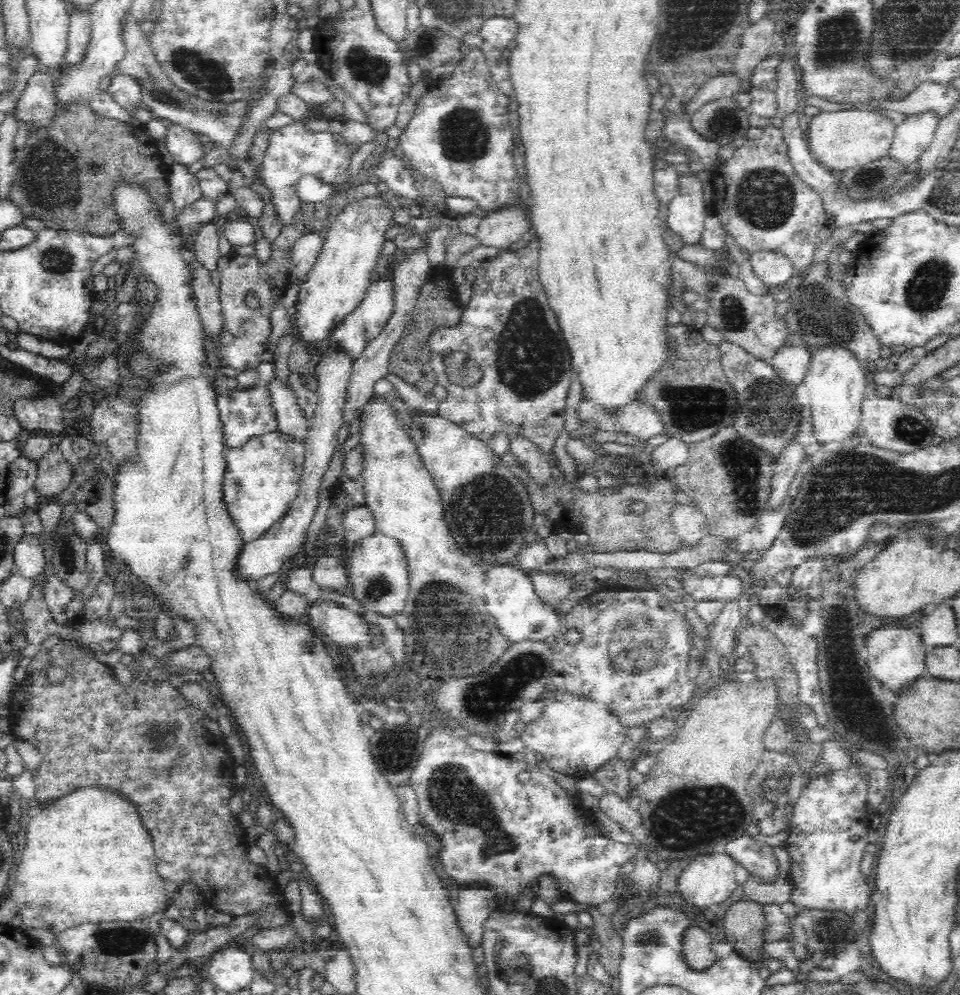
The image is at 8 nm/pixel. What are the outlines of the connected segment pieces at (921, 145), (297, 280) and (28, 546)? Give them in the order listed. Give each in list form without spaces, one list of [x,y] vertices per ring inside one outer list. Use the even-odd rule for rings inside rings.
[[[938,110],[907,114],[901,124],[895,126],[895,135],[889,154],[902,161],[912,163],[920,156],[933,139],[938,128]]]
[[[366,198],[362,202],[352,202],[344,208],[342,214],[338,214],[336,222],[330,228],[328,238],[323,240],[316,234],[300,236],[300,240],[294,245],[291,252],[289,277],[291,283],[300,286],[298,298],[294,304],[296,315],[294,318],[295,339],[304,344],[316,343],[329,338],[338,326],[341,326],[352,312],[358,308],[368,294],[368,278],[376,264],[377,250],[381,247],[383,234],[394,224],[392,210],[382,198]]]
[[[24,533],[20,542],[14,546],[14,571],[27,579],[40,575],[46,561],[42,545],[40,535]]]

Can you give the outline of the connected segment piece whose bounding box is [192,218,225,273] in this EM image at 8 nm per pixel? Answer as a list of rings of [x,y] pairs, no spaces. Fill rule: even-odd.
[[[216,218],[201,225],[192,242],[192,245],[198,251],[199,259],[211,273],[217,268],[217,260],[220,258],[218,254],[218,240],[222,236],[224,223],[222,219]]]

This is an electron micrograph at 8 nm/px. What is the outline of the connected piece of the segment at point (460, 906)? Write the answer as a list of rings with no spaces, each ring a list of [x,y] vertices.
[[[466,888],[460,890],[455,913],[458,924],[472,948],[481,944],[483,926],[489,914],[499,909],[497,893],[490,888]]]

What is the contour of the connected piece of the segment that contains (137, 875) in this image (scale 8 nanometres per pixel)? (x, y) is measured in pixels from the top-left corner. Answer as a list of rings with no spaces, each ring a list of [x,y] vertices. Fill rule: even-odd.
[[[81,789],[67,794],[44,810],[34,809],[25,827],[26,841],[16,884],[10,888],[10,898],[22,913],[20,928],[27,932],[40,927],[58,935],[78,925],[148,921],[163,913],[169,906],[170,893],[165,890],[165,880],[157,874],[151,838],[141,826],[136,811],[126,801],[100,789]]]

